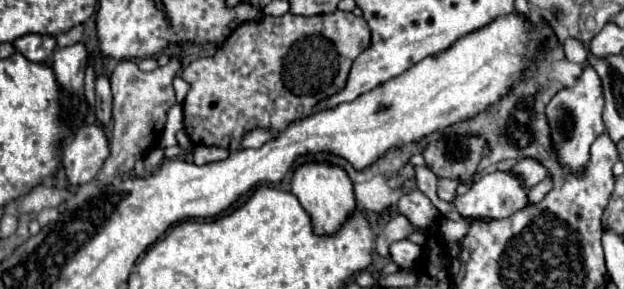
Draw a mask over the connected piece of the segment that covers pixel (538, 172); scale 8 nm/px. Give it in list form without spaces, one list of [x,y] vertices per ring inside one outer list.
[[[520,159],[520,161],[510,169],[510,173],[516,175],[516,177],[520,177],[526,189],[532,189],[534,185],[538,185],[538,183],[546,177],[544,167],[540,167],[540,163],[532,163],[532,159]]]

